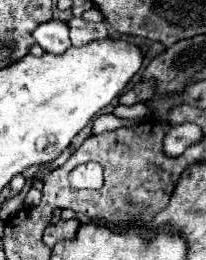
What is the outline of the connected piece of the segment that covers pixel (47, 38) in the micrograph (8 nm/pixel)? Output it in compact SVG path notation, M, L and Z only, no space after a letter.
M49 20L39 24L33 32L33 38L45 52L51 54L63 54L71 46L69 28L61 20Z

